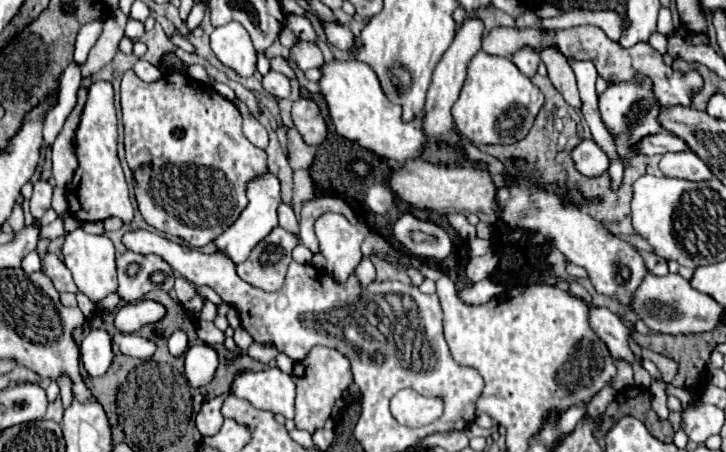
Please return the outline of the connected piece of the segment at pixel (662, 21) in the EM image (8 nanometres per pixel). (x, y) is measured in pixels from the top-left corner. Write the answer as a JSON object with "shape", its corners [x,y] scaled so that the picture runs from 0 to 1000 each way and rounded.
{"shape":[[[910,18],[908,27],[908,44],[905,46],[905,71],[913,80],[930,80],[930,62],[927,62],[927,40],[921,18]]]}

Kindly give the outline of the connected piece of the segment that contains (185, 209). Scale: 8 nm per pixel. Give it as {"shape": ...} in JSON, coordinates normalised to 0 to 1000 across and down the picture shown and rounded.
{"shape":[[[175,155],[169,164],[167,177],[167,239],[169,239],[169,279],[172,279],[172,336],[175,336],[175,363],[183,376],[186,389],[186,438],[191,451],[191,465],[200,482],[200,491],[205,500],[213,500],[219,513],[236,518],[236,522],[247,522],[249,531],[255,531],[258,540],[263,540],[266,549],[277,549],[288,535],[293,535],[302,518],[307,518],[335,469],[335,460],[340,456],[340,403],[365,385],[368,381],[368,341],[357,327],[351,327],[332,292],[332,252],[324,239],[324,230],[318,230],[313,217],[307,217],[302,204],[296,204],[291,190],[277,186],[249,159],[236,159],[230,168],[225,168],[222,177],[202,186],[194,173],[189,173],[189,164],[183,155]]]}

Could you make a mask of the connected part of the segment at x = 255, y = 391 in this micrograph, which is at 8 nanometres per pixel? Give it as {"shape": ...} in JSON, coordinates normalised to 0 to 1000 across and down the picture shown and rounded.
{"shape":[[[382,810],[365,823],[335,823],[324,836],[318,867],[326,881],[337,881],[346,898],[376,916],[390,916],[395,929],[406,920],[406,850],[398,827]]]}

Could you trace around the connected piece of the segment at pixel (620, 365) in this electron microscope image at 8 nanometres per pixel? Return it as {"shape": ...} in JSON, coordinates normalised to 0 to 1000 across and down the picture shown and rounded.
{"shape":[[[847,796],[847,810],[850,810],[850,827],[842,841],[842,854],[847,863],[861,863],[861,858],[872,854],[872,819],[869,819],[869,805],[861,801],[861,796]]]}

